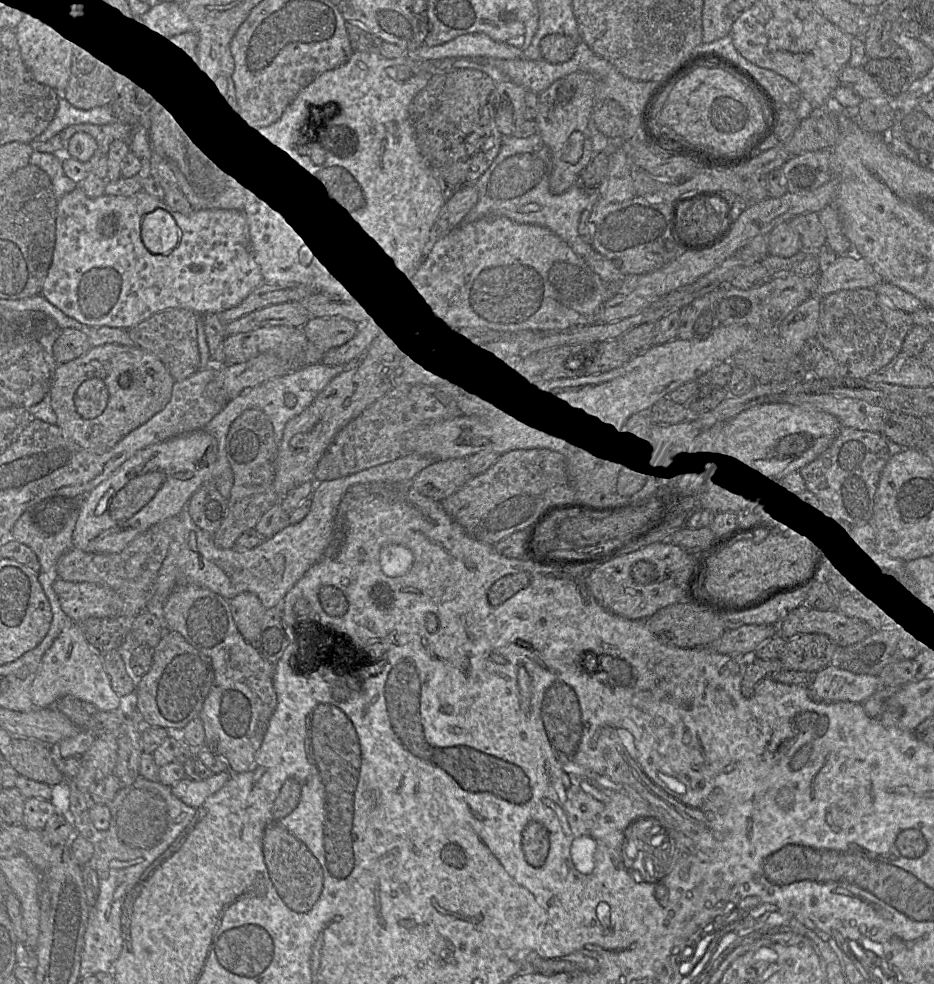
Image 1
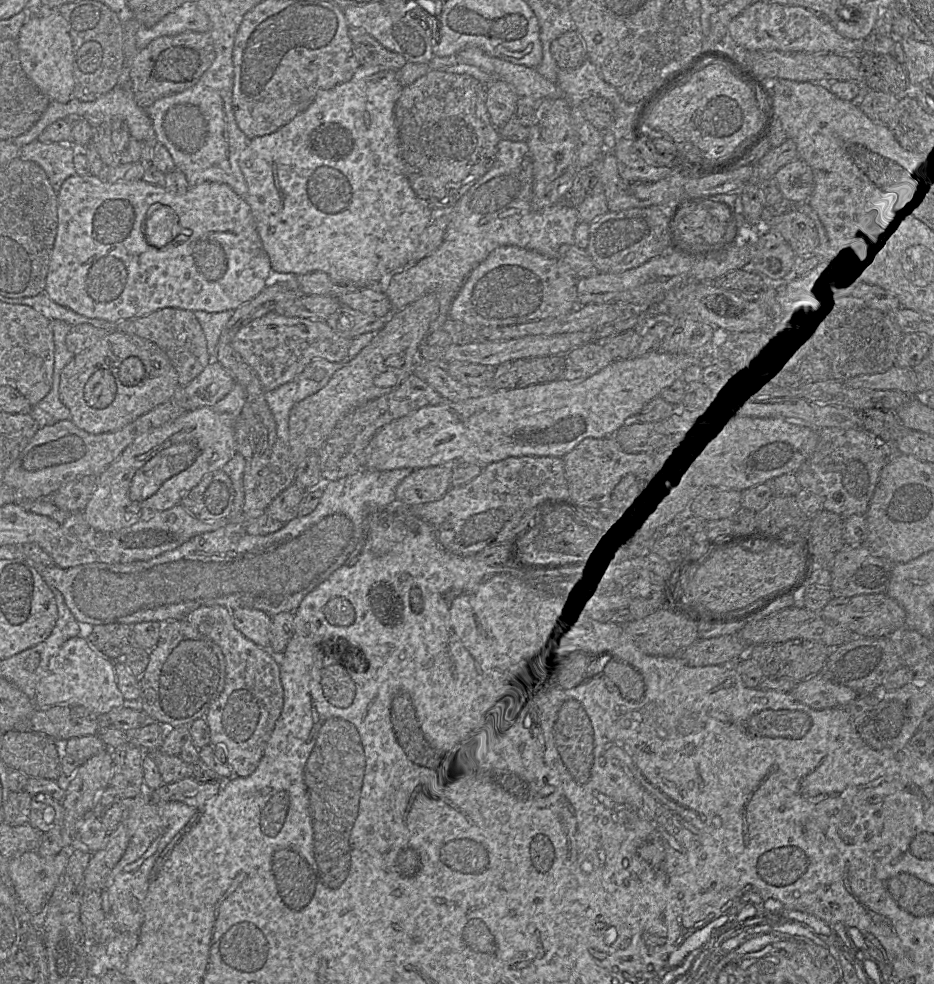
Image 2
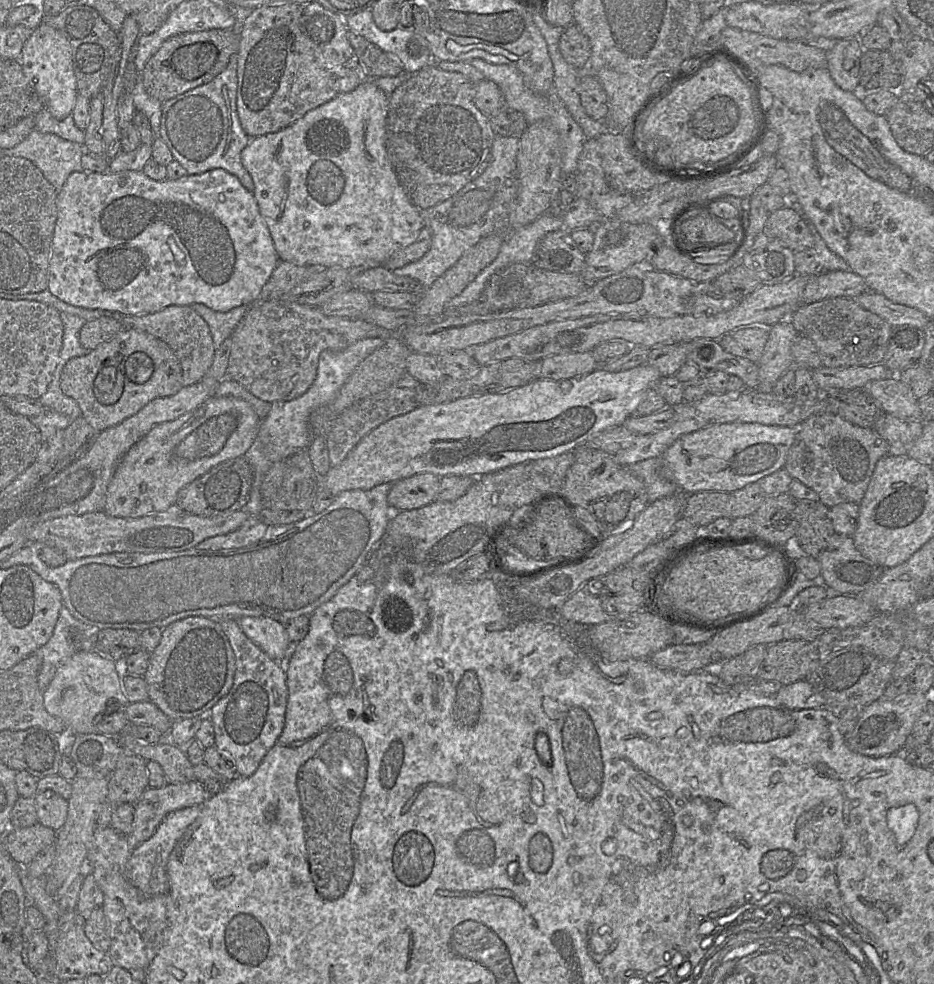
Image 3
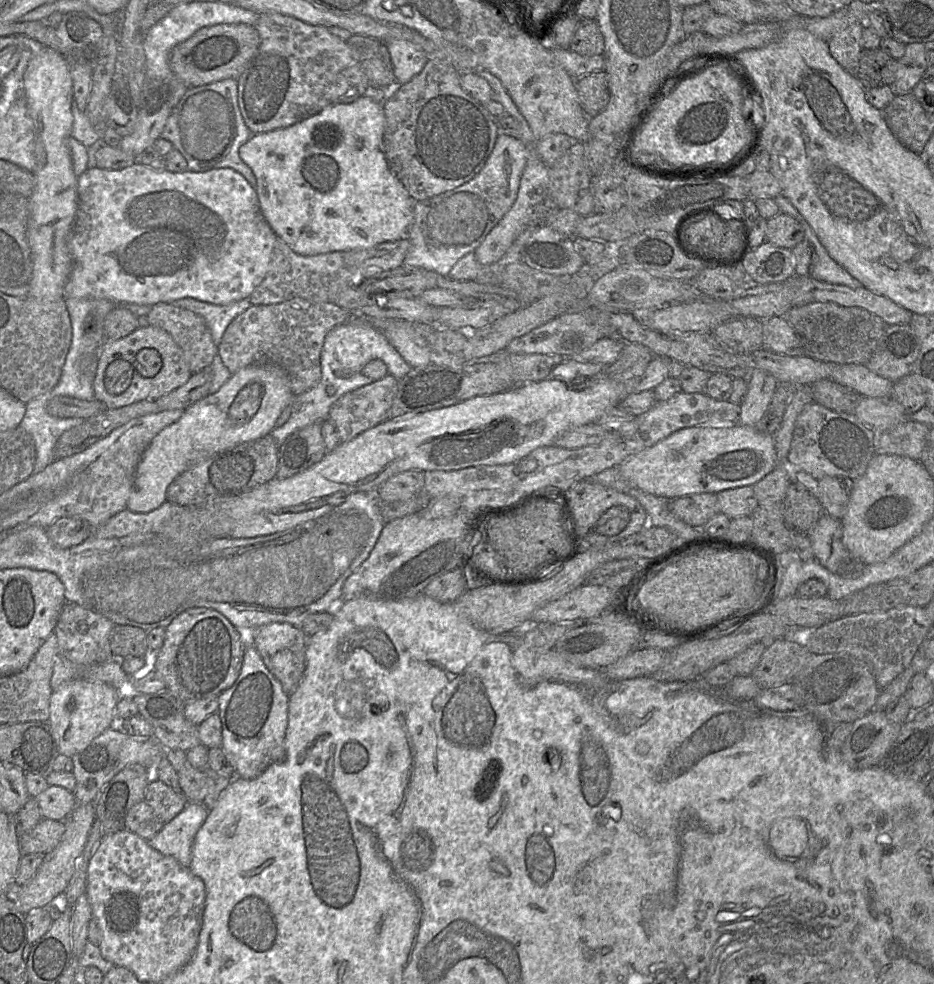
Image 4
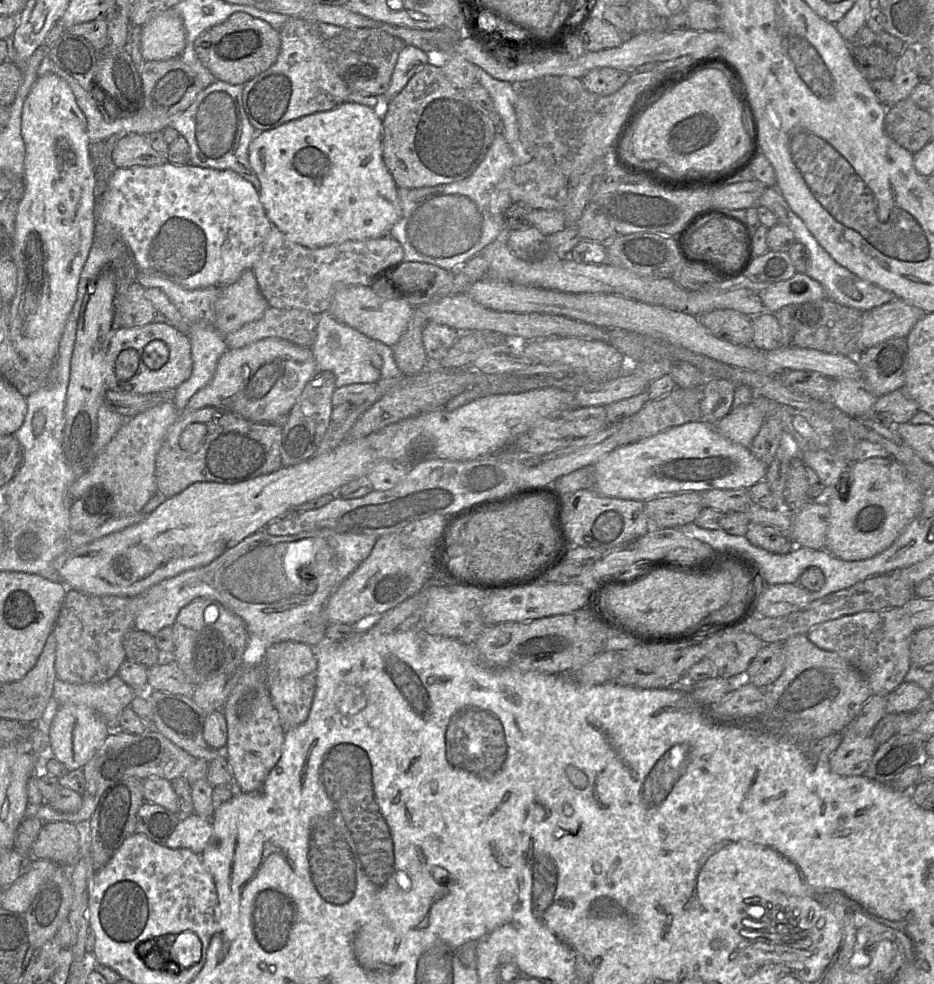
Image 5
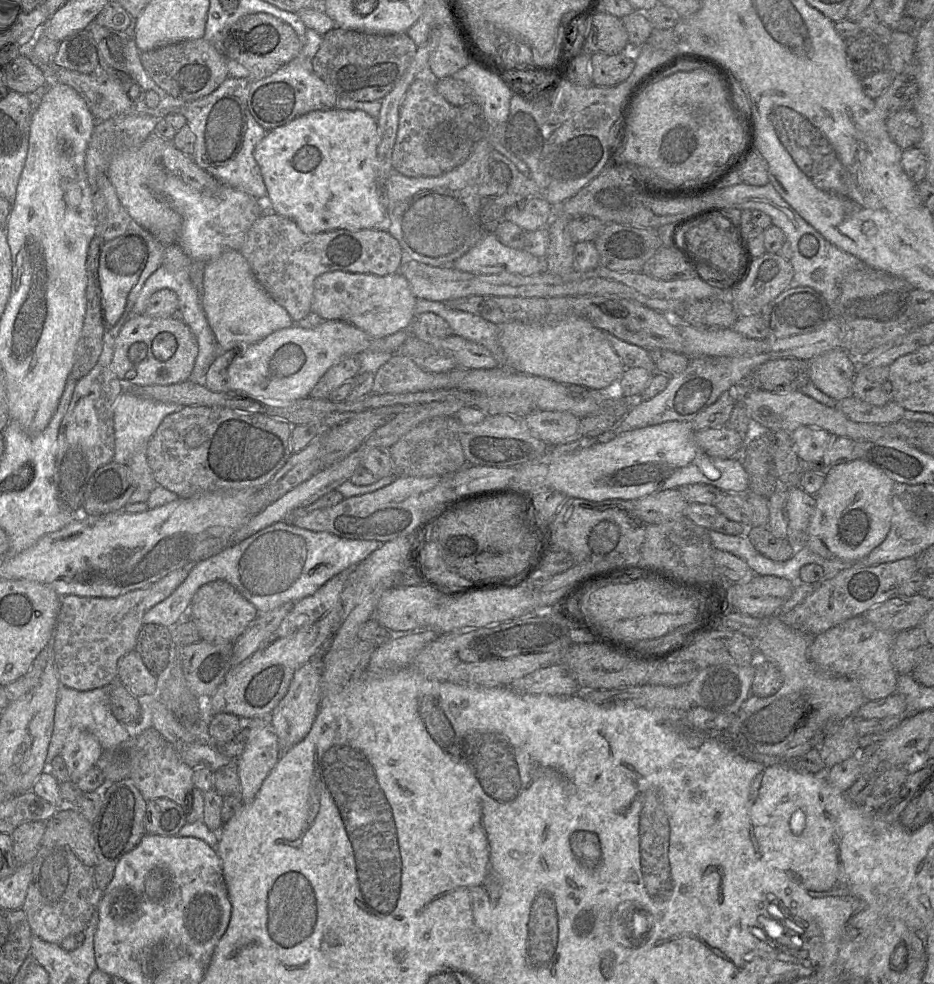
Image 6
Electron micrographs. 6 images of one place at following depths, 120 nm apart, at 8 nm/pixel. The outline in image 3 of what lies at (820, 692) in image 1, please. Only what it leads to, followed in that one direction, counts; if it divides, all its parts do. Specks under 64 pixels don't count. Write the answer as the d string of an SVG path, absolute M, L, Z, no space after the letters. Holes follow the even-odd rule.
M799 680L794 683L783 685L776 695L767 696L775 696L779 703L790 709L821 708L825 705L824 697L807 680Z

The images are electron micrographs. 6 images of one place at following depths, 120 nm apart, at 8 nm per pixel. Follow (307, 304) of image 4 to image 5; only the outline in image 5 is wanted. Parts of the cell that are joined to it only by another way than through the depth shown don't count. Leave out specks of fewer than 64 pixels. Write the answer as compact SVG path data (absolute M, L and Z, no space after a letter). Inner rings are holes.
M268 307L263 316L224 336L228 349L239 349L266 338L279 338L312 349L319 314L301 309Z

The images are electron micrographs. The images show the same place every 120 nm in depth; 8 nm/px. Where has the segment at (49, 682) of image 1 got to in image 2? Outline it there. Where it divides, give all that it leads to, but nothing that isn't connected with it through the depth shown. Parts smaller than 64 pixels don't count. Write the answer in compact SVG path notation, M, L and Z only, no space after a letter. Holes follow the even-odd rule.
M83 636L70 638L61 646L59 651L54 656L51 657L47 671L45 672L44 676L41 678L41 680L38 683L36 698L34 699L34 704L36 708L46 709L55 705L68 705L68 706L80 705L85 707L90 712L90 714L94 715L94 717L105 717L113 710L121 708L122 706L124 706L125 698L117 685L117 678L116 678L116 673L114 668L115 661L118 661L118 660L109 660L108 658L105 658L103 655L98 654L91 647L87 638L84 638Z

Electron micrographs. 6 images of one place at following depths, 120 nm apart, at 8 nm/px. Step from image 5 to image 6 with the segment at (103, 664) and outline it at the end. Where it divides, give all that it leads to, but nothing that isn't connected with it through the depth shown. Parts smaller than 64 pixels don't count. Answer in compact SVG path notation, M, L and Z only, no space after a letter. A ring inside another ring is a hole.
M189 563L147 588L116 598L62 597L53 631L54 661L60 684L79 691L89 691L117 680L118 661L134 650L145 613L170 596L187 578L195 564Z

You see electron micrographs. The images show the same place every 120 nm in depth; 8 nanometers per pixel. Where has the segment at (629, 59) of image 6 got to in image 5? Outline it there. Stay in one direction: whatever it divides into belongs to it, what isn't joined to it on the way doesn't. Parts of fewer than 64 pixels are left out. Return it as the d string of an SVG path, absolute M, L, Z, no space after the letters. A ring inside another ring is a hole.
M613 67L594 68L582 78L585 88L591 93L607 96L618 91L629 79L630 74Z

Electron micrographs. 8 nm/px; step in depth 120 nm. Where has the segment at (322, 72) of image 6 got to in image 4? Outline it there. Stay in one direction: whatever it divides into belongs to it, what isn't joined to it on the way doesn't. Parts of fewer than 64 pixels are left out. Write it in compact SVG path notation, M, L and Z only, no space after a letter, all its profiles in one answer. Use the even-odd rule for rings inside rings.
M352 35L346 43L366 74L368 85L384 88L395 81L386 43L361 35Z

